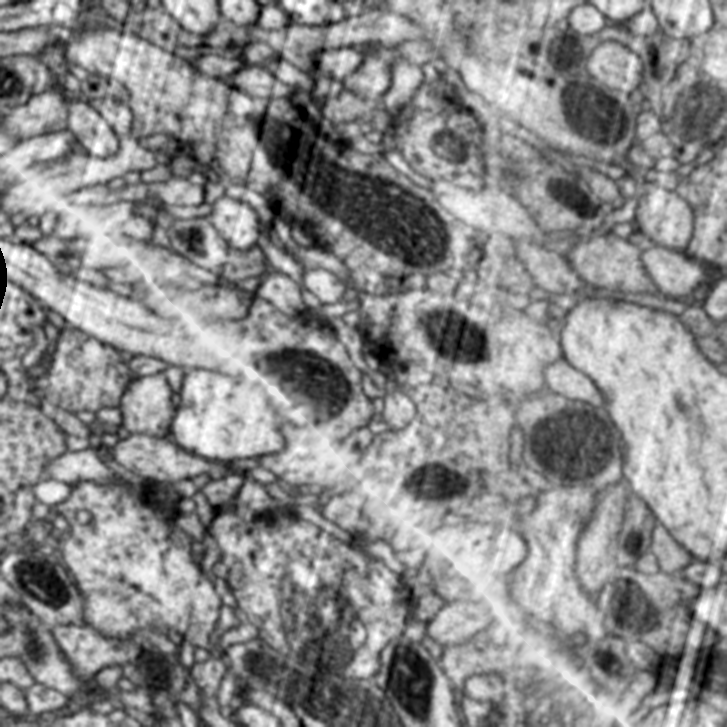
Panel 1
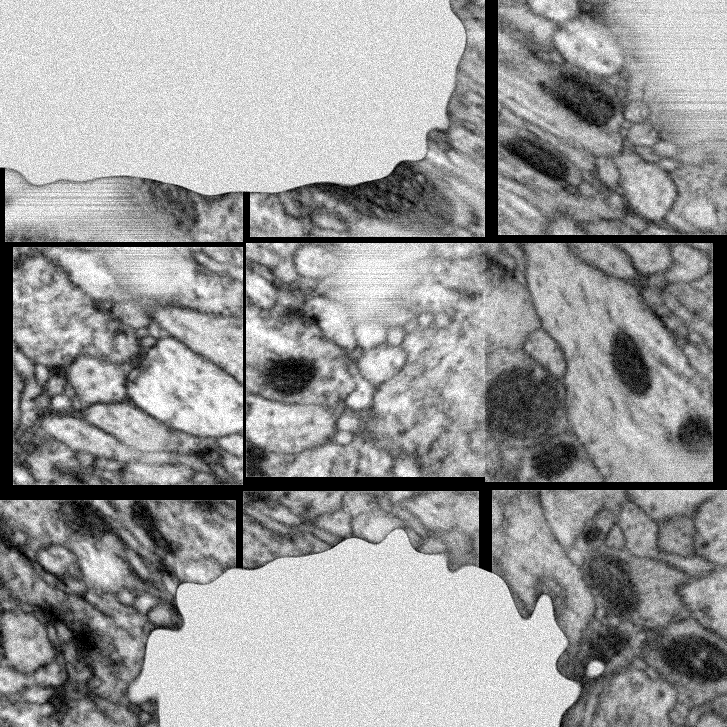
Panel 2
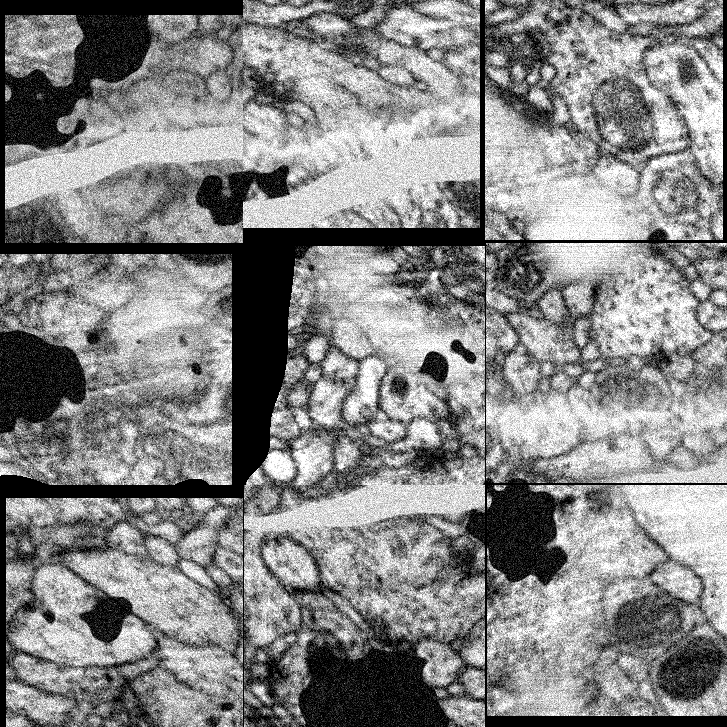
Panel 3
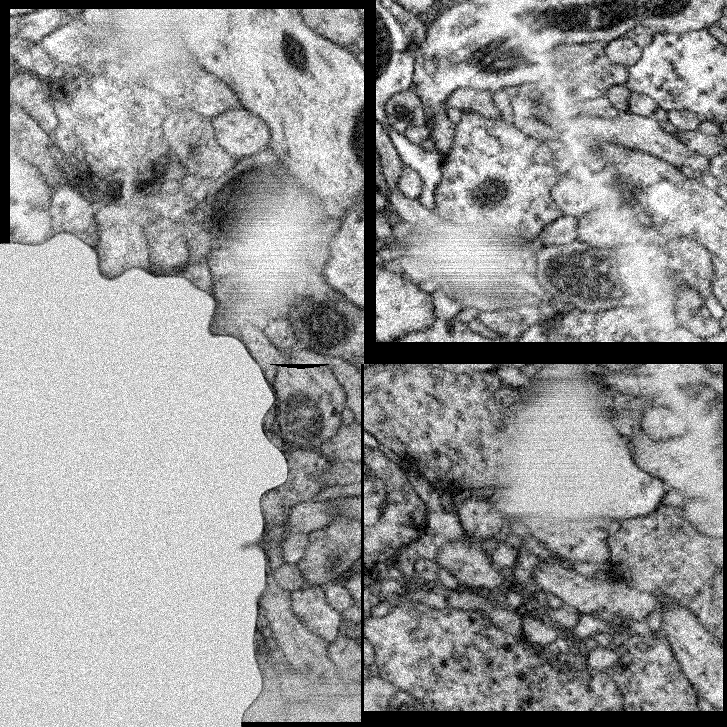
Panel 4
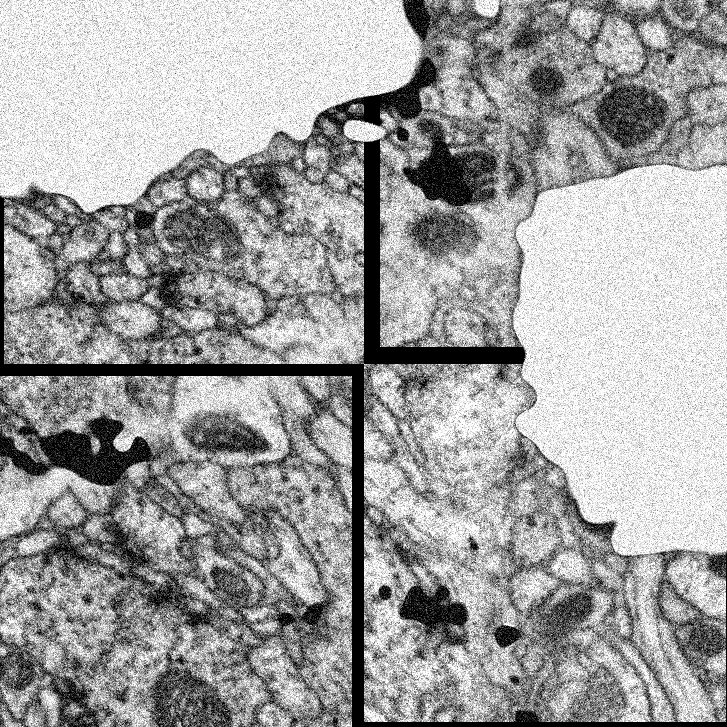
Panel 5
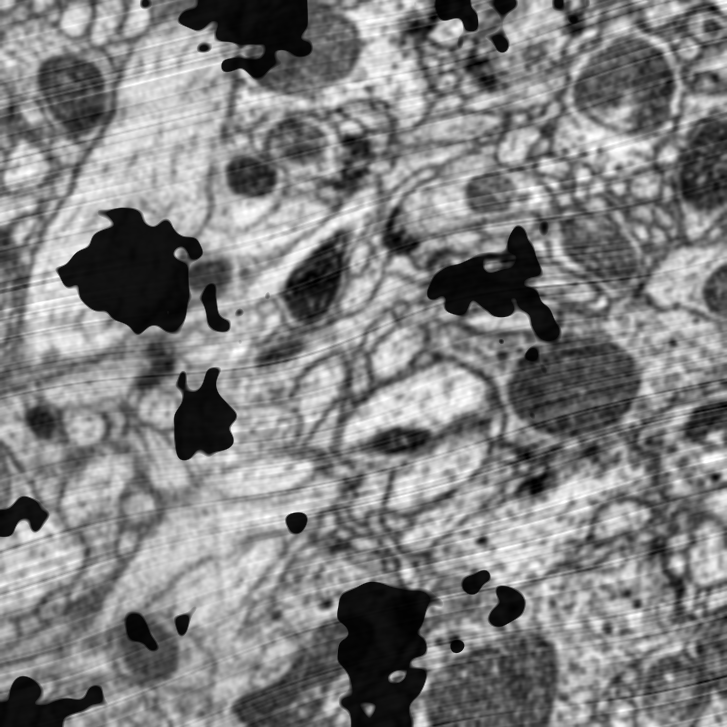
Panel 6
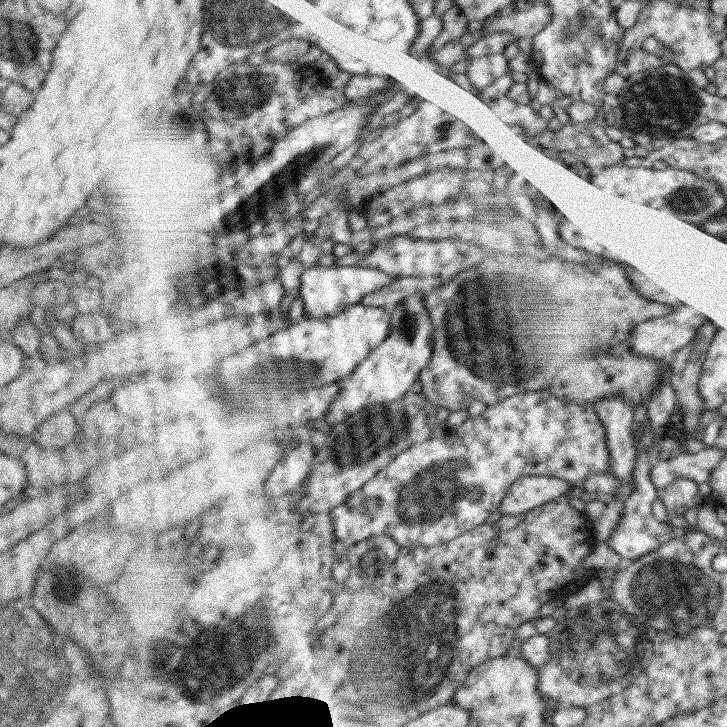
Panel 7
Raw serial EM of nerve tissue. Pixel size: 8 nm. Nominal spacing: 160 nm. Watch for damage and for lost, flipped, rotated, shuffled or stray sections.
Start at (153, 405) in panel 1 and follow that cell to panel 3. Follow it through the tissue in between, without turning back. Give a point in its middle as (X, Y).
(437, 664)

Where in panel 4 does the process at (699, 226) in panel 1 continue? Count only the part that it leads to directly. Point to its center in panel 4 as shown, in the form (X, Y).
(354, 662)

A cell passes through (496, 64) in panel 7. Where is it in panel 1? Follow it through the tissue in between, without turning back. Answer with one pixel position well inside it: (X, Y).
(239, 225)

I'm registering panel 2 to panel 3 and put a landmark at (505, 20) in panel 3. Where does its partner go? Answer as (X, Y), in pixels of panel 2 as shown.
(127, 510)

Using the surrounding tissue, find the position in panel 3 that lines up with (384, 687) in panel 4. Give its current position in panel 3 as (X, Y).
(377, 361)

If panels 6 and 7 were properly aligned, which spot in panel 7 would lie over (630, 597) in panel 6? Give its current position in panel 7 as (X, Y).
(550, 549)

